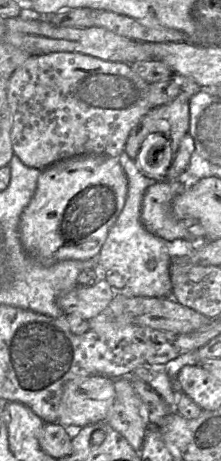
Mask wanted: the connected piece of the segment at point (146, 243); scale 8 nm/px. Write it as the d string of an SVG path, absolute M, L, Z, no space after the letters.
M124 152L119 156L120 165L128 180L128 192L124 207L109 230L108 236L96 258L95 268L102 273L114 269L126 279L126 285L118 293L130 297L166 298L171 297L169 266L173 259L167 249L167 241L148 232L141 222L141 207L146 190L156 180L142 173L135 160Z

